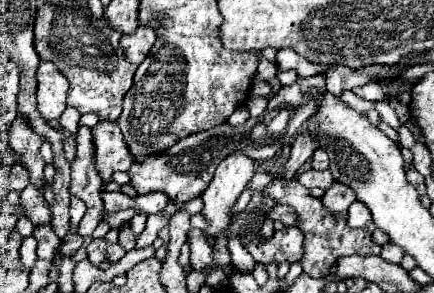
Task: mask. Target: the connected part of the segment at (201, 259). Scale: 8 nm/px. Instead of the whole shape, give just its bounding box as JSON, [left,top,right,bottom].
[188,228,218,270]

